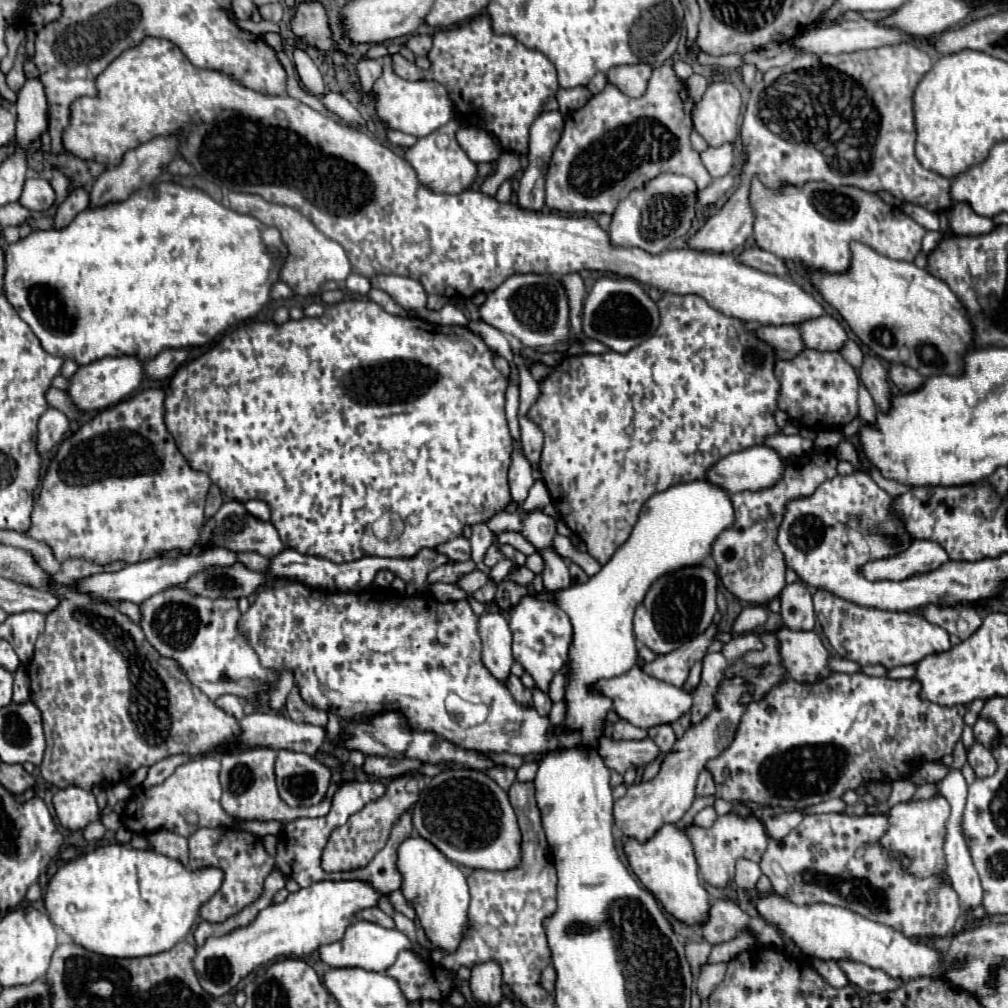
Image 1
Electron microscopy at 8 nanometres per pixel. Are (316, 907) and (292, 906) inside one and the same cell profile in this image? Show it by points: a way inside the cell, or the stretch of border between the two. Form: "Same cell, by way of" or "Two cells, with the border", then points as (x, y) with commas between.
Same cell, by way of (306, 902)

